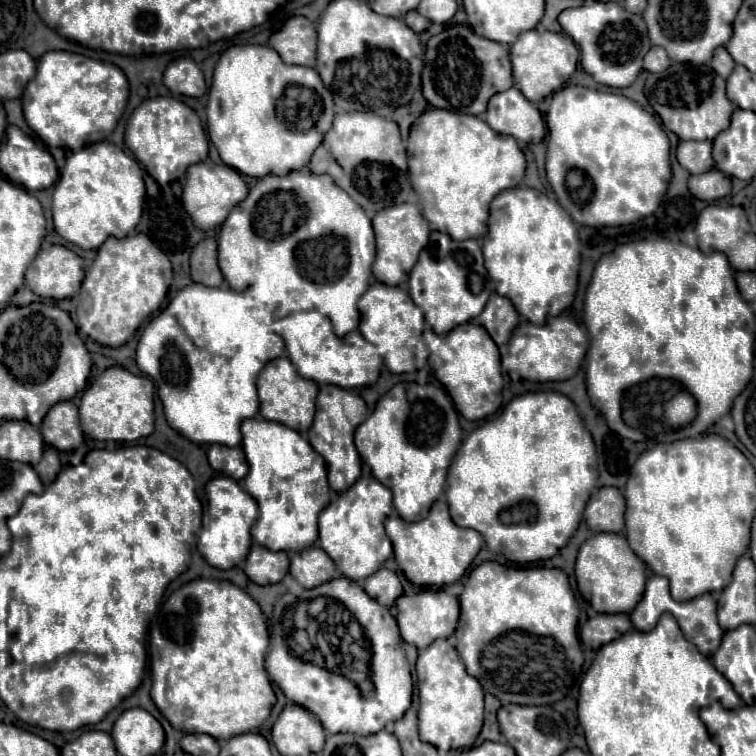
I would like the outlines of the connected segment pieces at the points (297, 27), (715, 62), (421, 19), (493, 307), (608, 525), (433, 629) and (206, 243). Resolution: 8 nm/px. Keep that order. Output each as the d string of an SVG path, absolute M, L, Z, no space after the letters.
M303 16L289 18L285 26L271 36L269 44L273 50L279 52L285 64L301 64L311 68L315 64L317 32L315 24Z
M717 48L715 50L715 56L713 56L713 60L711 60L711 68L719 74L719 76L729 76L731 72L733 72L733 68L735 68L735 62L733 62L733 58L729 56L729 52L725 50L725 48Z
M415 10L405 16L405 22L407 22L407 26L409 26L411 30L415 30L417 34L423 32L423 30L429 26L429 20L427 20L425 16L421 16L419 12L415 12Z
M493 294L489 298L489 304L485 306L485 310L481 312L481 316L477 316L477 322L493 336L493 340L499 348L505 348L511 338L513 328L519 322L519 314L513 308L511 300L503 298L499 294Z
M599 488L587 502L585 522L593 532L623 532L625 498L617 488Z
M423 590L413 596L401 596L397 600L397 622L401 636L407 644L427 648L437 638L449 638L459 622L459 598L443 590Z
M205 238L191 252L191 278L201 284L221 286L223 274L217 264L217 240Z

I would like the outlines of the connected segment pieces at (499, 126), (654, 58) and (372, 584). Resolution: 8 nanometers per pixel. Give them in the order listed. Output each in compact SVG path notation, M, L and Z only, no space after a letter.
M517 88L497 92L489 100L485 120L495 132L509 134L525 144L541 142L547 134L541 112Z
M651 46L651 50L645 56L645 70L647 72L663 72L669 68L669 64L671 64L671 60L669 60L665 48Z
M381 568L373 576L369 576L367 580L363 580L363 588L381 606L393 606L395 600L403 594L399 576L393 570L387 570L387 568Z

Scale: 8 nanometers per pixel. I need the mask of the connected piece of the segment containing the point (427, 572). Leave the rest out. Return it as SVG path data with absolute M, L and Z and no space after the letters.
M437 500L429 516L417 524L405 524L399 516L385 520L385 532L393 542L395 560L399 570L411 584L441 588L443 584L457 582L465 570L471 566L473 558L481 548L481 534L473 528L457 526L451 516L445 500Z

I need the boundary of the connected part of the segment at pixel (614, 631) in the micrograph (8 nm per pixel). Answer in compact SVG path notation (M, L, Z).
M597 614L587 620L587 624L581 630L581 642L589 650L599 650L603 644L617 640L625 632L631 632L631 620L627 614Z

